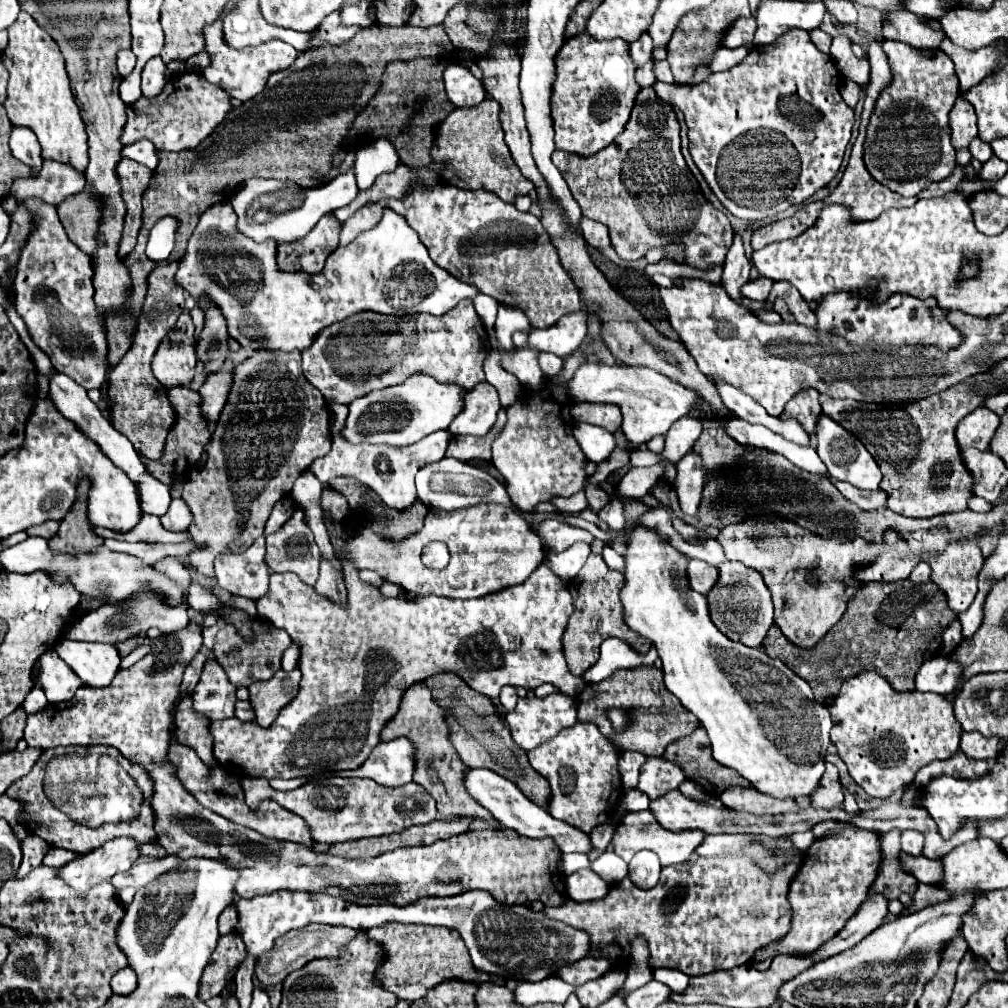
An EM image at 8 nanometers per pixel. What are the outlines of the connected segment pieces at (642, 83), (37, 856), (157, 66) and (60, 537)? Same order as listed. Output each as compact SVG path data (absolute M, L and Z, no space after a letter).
M649 60L649 64L639 66L635 72L635 80L639 84L639 88L647 88L655 82L655 74L653 74L653 60Z
M29 834L21 844L23 844L23 862L21 862L21 868L15 874L15 878L25 878L25 874L29 874L37 866L41 866L41 860L49 850L49 844L43 838L37 838L35 834Z
M157 56L157 58L151 58L145 68L143 68L143 80L141 80L141 90L143 90L143 96L147 98L153 98L157 96L165 82L171 78L171 72L167 70L167 66L163 64L163 60Z
M81 480L79 488L77 488L77 502L71 508L71 512L61 520L61 526L57 530L57 534L49 540L49 548L53 552L93 552L97 550L97 546L103 544L103 538L95 536L91 532L91 524L87 522L85 516L85 500L87 500L87 490L89 490L89 482Z

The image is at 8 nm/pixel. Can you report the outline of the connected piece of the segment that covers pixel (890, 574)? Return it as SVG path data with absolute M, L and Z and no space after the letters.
M885 530L881 544L883 554L873 562L871 568L863 568L855 576L863 582L897 582L907 578L917 564L917 558L907 558L909 548L905 548L901 534L897 534L897 530Z

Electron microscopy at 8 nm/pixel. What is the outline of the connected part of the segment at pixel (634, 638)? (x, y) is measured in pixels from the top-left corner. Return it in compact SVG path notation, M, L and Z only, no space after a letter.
M607 570L605 576L597 578L595 582L583 582L583 580L573 582L571 594L573 594L575 610L569 618L569 626L565 628L565 634L563 634L563 654L567 660L569 672L573 676L581 676L589 666L593 666L597 662L599 644L609 636L625 640L629 646L633 646L641 654L645 654L651 648L649 640L631 632L629 626L625 626L625 622L623 622L621 602L619 602L621 586L623 586L623 574L617 570Z

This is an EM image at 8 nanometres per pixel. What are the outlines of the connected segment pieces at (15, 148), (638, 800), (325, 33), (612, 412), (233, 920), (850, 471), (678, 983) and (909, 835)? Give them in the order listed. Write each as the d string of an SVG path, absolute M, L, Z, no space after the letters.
M15 126L13 132L11 132L11 142L9 144L11 144L13 156L19 158L21 162L25 162L27 166L31 166L35 176L37 176L37 172L41 170L43 158L41 158L41 146L39 146L33 130Z
M625 790L625 794L623 794L623 800L621 800L621 806L625 808L625 810L645 810L645 808L649 808L649 798L647 798L647 794L641 794L639 790Z
M333 12L319 24L319 32L311 40L311 48L323 46L323 44L335 44L335 46L343 44L349 38L353 38L359 30L361 30L359 26L343 26L339 16Z
M575 403L571 410L573 410L575 422L595 424L595 426L601 426L609 432L617 430L621 426L621 418L623 418L617 404L589 404L587 408L582 408L579 404L578 408L578 403Z
M231 904L219 916L219 934L223 936L223 934L233 932L235 924L237 924L237 910L235 910L235 904Z
M827 414L819 416L815 436L817 436L817 454L825 462L827 470L833 478L845 480L845 482L853 484L855 488L863 488L863 490L877 490L879 488L881 470L857 436L847 432L841 424L833 422L833 418L829 418Z
M659 970L657 972L659 982L667 984L675 993L682 993L689 984L690 977L679 970Z
M903 830L901 832L901 850L913 856L921 856L923 850L923 834L917 830Z

